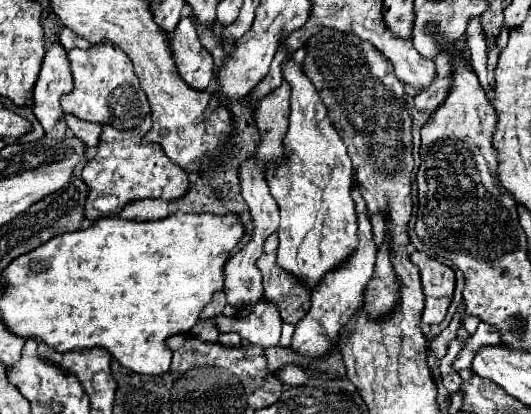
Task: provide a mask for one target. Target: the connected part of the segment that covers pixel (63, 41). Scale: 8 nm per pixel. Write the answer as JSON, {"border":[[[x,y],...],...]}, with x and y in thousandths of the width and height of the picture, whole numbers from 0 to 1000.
{"border":[[[119,68],[119,77],[111,82],[111,106],[115,106],[126,126],[137,121],[137,116],[168,116],[168,111],[171,111],[160,92],[153,92],[149,82],[141,82],[141,77],[130,72],[130,68]]]}

